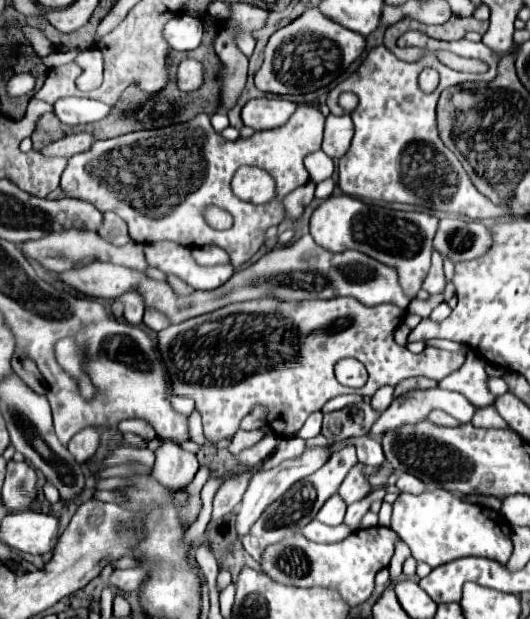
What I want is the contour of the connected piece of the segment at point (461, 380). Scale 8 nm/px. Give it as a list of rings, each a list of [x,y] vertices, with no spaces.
[[[471,350],[471,354],[467,354],[465,364],[457,372],[443,378],[439,386],[445,390],[455,390],[463,394],[471,404],[483,408],[495,402],[495,396],[487,390],[485,380],[487,380],[485,362],[481,356],[477,356],[475,350]]]

